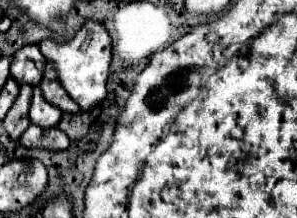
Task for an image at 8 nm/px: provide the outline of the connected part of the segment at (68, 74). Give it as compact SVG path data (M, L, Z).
M87 22L73 40L65 44L57 44L53 40L43 40L39 44L41 54L47 58L49 64L53 64L57 78L65 92L79 104L83 112L93 110L97 104L105 100L107 94L107 76L109 76L109 64L111 64L111 38L107 30L101 24Z

